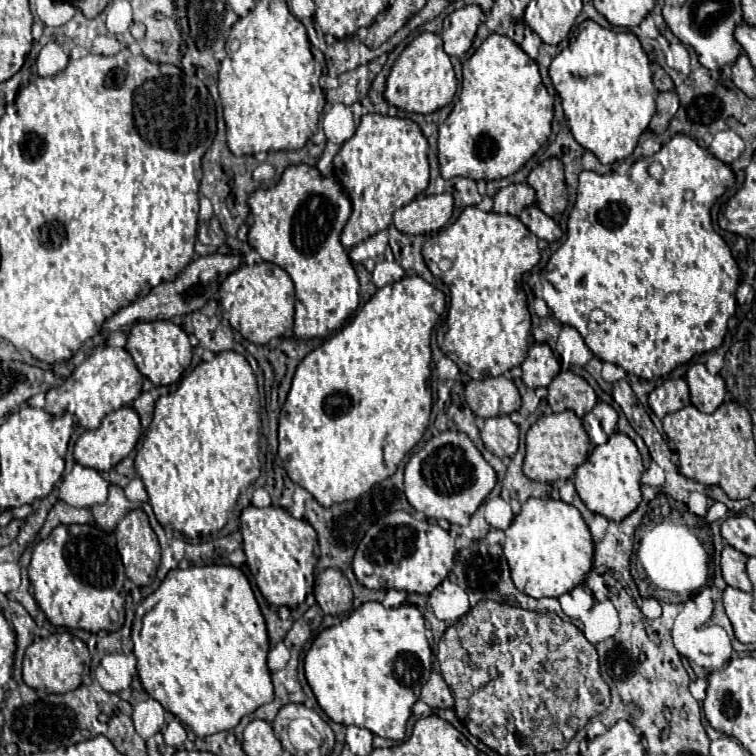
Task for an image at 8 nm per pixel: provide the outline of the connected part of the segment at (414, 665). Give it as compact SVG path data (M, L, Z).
M365 602L353 610L341 624L323 630L305 654L305 678L323 708L323 712L337 724L367 728L375 736L389 740L403 740L405 726L415 704L415 694L419 696L421 686L431 674L431 646L425 636L425 618L417 606L401 604L399 608L383 608L379 602Z

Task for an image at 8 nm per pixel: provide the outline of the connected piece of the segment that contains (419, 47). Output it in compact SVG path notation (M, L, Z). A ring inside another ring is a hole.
M423 32L395 60L385 84L383 96L391 106L397 106L405 112L431 114L447 106L453 100L455 92L457 92L457 78L455 78L449 56L443 52L441 38L437 34Z

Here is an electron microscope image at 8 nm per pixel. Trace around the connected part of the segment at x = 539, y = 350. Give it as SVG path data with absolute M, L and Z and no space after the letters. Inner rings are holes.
M533 344L529 348L529 354L523 368L523 382L527 388L539 388L547 386L557 374L559 374L559 362L555 360L551 348L547 344Z

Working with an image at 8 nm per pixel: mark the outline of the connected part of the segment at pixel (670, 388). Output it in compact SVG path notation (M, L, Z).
M685 379L664 380L649 394L648 404L657 418L663 418L669 412L676 412L689 406L689 388Z

